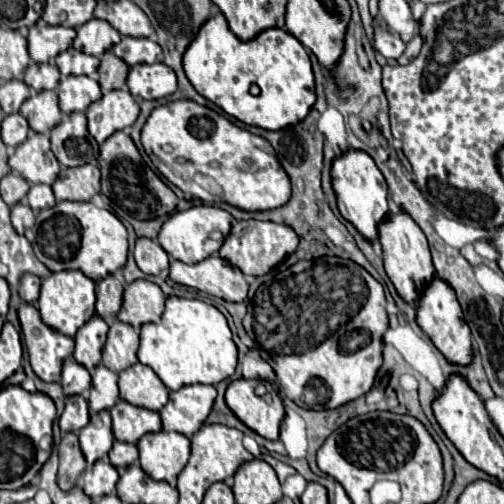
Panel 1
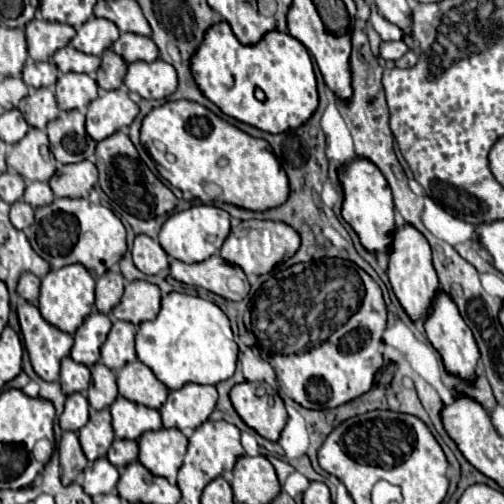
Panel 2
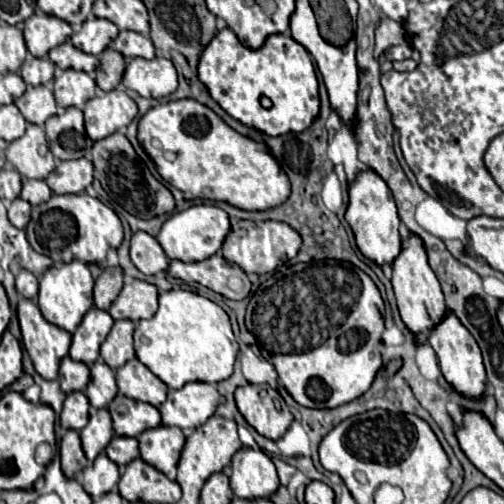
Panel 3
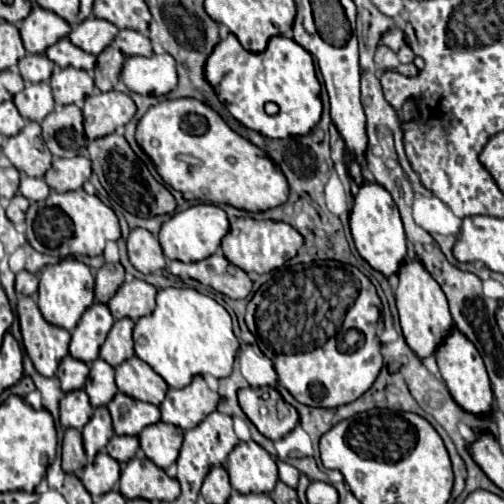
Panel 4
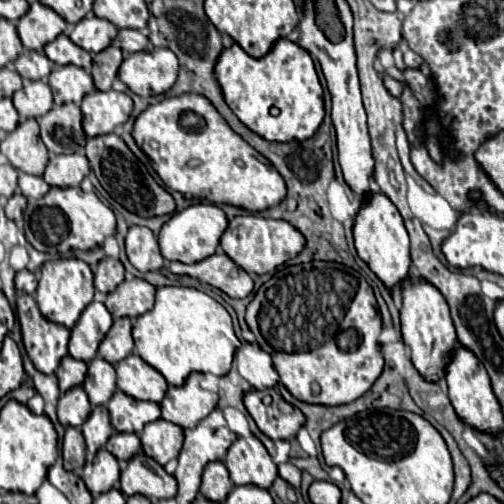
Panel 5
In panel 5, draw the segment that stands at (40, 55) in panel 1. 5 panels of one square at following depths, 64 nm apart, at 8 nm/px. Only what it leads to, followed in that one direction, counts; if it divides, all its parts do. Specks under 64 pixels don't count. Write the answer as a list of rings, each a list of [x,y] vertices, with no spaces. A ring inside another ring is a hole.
[[[32,2],[28,12],[18,20],[16,28],[22,44],[28,50],[40,52],[44,44],[48,44],[48,40],[54,40],[58,34],[64,32],[66,20],[42,2]]]

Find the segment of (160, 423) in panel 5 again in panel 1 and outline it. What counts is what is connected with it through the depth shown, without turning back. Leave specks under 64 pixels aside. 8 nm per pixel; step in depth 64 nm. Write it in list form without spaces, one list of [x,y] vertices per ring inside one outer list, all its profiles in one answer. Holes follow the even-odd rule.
[[[152,432],[138,440],[140,464],[154,480],[166,480],[176,486],[176,476],[188,462],[190,440],[180,432]]]

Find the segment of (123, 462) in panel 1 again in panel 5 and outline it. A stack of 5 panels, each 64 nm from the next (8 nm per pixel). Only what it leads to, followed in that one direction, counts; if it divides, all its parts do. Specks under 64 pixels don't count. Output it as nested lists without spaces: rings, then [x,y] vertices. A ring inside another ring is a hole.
[[[116,432],[108,438],[106,450],[114,454],[118,460],[130,460],[140,450],[140,438],[128,432]]]

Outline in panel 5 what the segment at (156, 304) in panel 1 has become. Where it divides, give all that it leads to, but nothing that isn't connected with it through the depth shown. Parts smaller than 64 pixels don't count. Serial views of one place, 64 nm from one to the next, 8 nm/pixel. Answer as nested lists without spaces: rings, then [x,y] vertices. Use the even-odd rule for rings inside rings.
[[[137,277],[128,278],[122,284],[118,284],[116,290],[106,294],[104,306],[116,318],[120,318],[120,316],[136,318],[136,316],[152,310],[154,292],[156,292],[156,288],[152,284],[148,284],[146,280],[140,280]]]

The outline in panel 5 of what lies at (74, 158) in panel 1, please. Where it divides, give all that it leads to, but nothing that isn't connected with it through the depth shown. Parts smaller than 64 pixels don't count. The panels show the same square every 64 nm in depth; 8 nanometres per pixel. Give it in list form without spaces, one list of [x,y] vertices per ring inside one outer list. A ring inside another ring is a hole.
[[[68,102],[52,108],[48,114],[38,118],[40,138],[52,154],[82,152],[86,134],[82,130],[82,112],[76,104]]]

